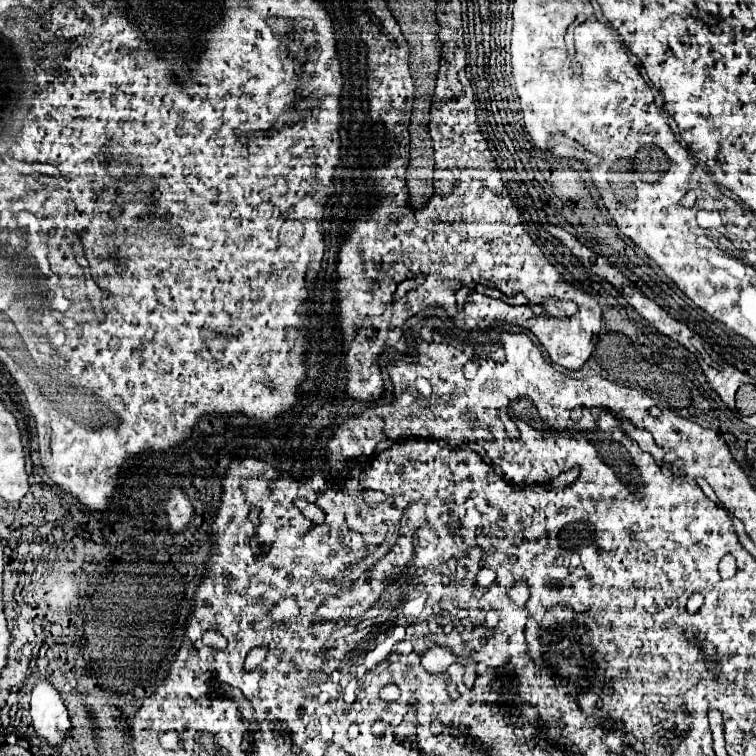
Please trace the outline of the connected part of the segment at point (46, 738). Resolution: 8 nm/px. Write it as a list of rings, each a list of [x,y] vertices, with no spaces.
[[[42,680],[34,686],[30,700],[30,716],[36,736],[48,746],[58,748],[68,736],[70,718],[60,700],[60,694],[50,682]]]

